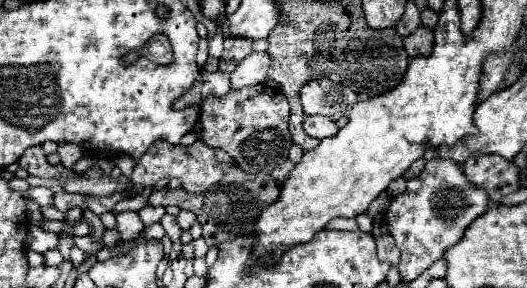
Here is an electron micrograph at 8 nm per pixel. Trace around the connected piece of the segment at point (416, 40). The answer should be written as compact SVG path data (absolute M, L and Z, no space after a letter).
M420 25L410 37L404 39L404 49L408 51L410 57L426 55L426 53L430 53L432 43L434 43L434 35L432 35L432 31L430 31L428 27Z

